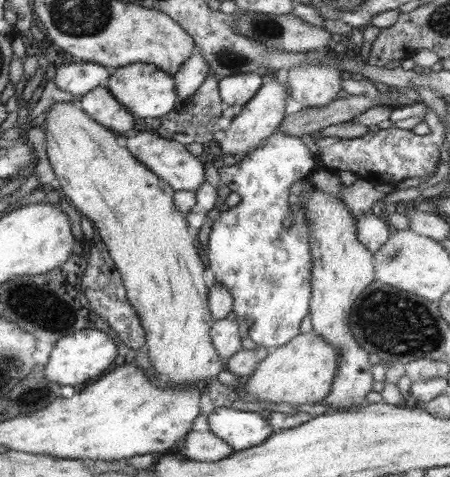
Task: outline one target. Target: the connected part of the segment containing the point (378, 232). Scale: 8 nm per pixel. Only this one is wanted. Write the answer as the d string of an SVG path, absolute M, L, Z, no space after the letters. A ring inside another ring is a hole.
M372 209L356 217L356 237L373 253L382 248L394 233L386 218L374 215Z

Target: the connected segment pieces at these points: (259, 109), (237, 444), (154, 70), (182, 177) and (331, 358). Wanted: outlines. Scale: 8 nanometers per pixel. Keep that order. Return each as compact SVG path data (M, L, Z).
M275 73L274 75L275 78L260 88L259 93L243 107L242 112L233 118L225 130L226 137L220 142L220 147L226 154L233 156L242 152L246 154L250 153L252 149L264 146L264 142L269 140L272 134L278 131L282 122L286 120L286 99L289 94L287 87L278 80Z
M216 407L206 415L212 433L223 439L234 451L252 449L263 445L276 431L272 431L272 424L268 423L266 414L251 411L240 411L231 407Z
M136 62L134 65L116 69L116 72L110 75L107 86L108 91L112 92L122 106L127 107L138 118L149 121L152 118L167 116L174 108L179 92L176 91L176 82L172 78L174 77L171 74L166 74L157 66L146 62Z
M140 131L136 135L126 138L127 149L148 167L148 170L155 171L164 182L170 183L172 190L194 191L203 184L206 173L210 167L202 166L202 162L187 149L186 145L172 139L164 138L155 131Z
M314 331L308 333L300 333L299 337L296 337L294 340L287 342L286 345L281 347L275 347L269 353L269 355L258 364L256 370L250 375L250 378L243 384L241 387L240 394L242 397L250 402L255 402L255 400L262 400L264 402L272 402L272 404L277 404L280 406L282 402L284 404L290 404L290 406L298 407L302 406L302 404L316 404L316 403L323 403L326 398L329 396L331 392L332 383L335 380L335 374L339 365L339 350L330 346L319 334L316 334Z

